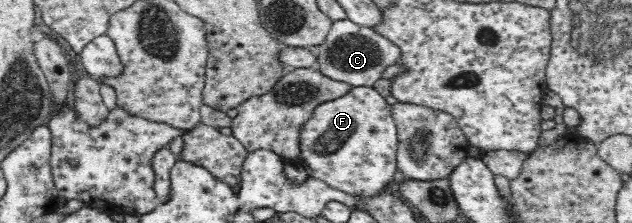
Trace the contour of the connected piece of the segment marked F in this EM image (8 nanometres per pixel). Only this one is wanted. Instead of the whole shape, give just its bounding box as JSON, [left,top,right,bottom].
[297,86,398,199]

